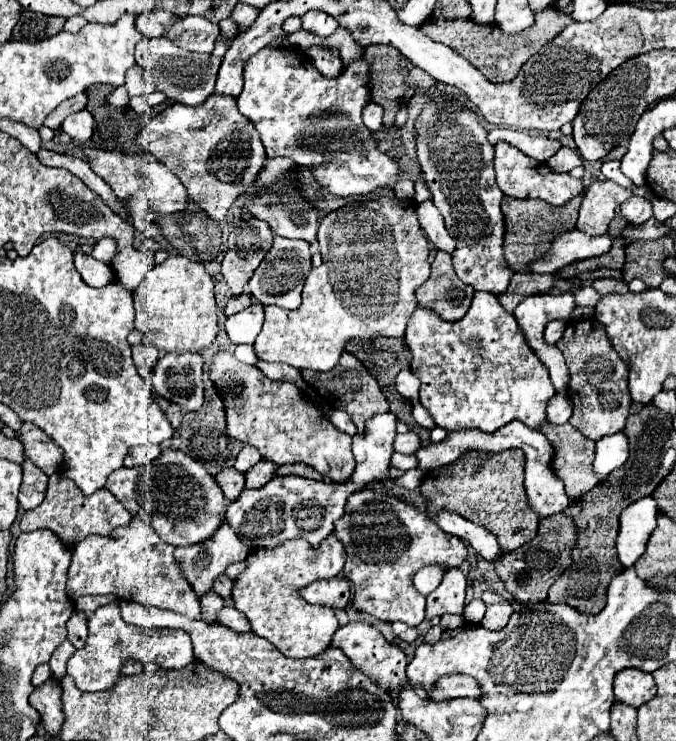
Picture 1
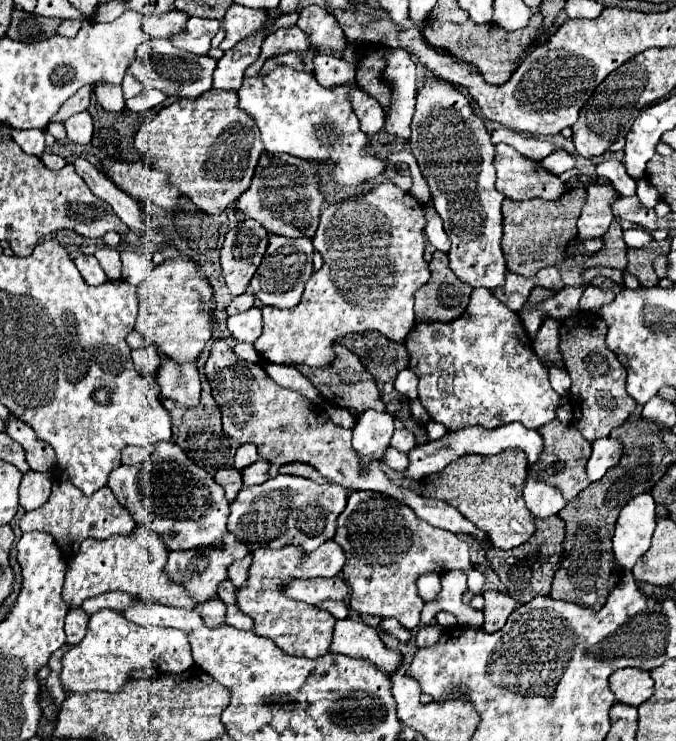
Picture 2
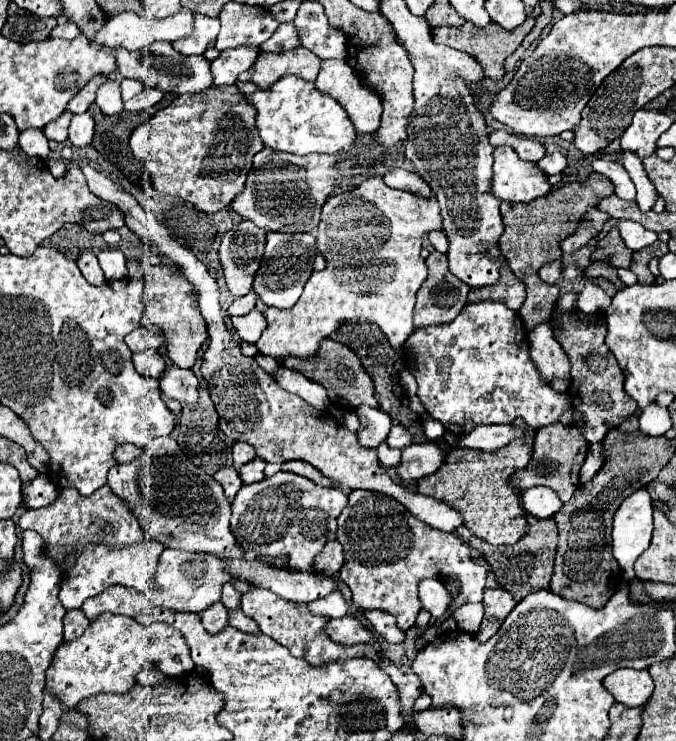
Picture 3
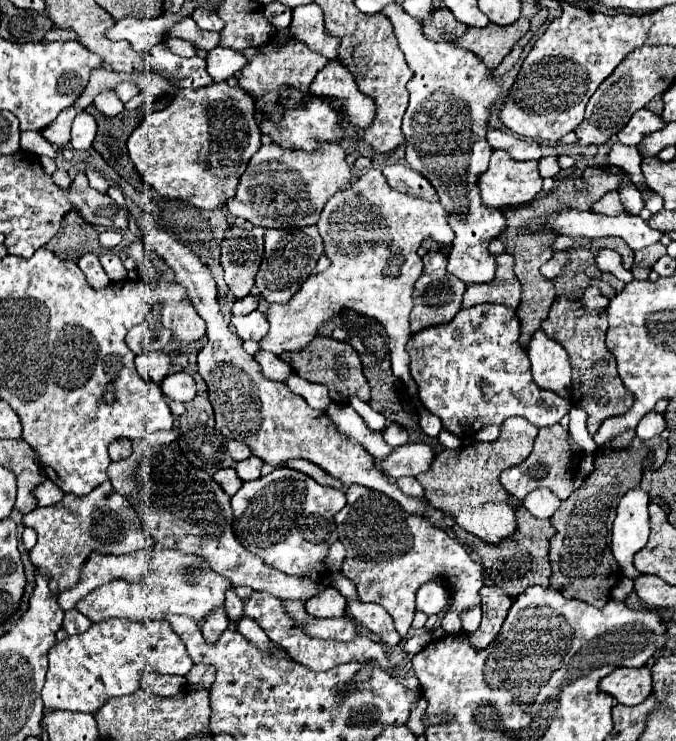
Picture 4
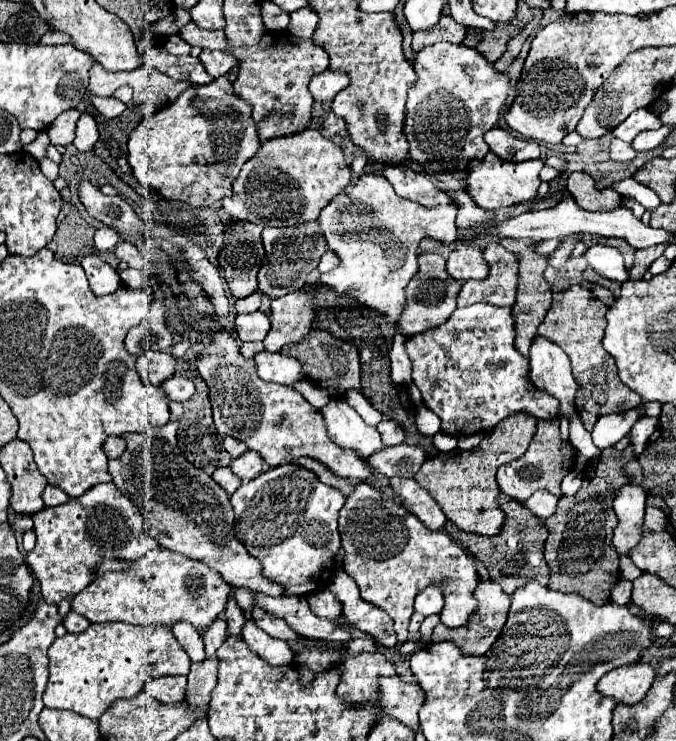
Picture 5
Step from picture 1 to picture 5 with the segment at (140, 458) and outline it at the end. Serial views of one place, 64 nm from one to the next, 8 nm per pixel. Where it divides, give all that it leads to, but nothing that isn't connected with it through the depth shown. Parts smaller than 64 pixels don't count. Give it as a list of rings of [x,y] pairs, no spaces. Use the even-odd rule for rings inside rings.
[[[108,436],[104,442],[104,452],[108,458],[118,458],[126,450],[126,442],[122,436]]]

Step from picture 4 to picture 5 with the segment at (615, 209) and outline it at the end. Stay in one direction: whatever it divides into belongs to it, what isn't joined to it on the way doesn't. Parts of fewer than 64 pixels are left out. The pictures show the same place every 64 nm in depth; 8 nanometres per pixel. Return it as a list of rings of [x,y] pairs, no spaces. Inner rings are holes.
[[[572,172],[566,180],[566,188],[570,190],[576,204],[588,212],[598,212],[598,210],[606,212],[620,204],[620,198],[616,196],[616,192],[612,188],[596,190],[592,176],[586,172]]]

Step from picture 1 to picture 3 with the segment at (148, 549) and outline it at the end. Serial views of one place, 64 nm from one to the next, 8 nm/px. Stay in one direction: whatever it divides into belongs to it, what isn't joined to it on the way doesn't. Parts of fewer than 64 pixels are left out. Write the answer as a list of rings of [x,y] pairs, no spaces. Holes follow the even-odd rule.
[[[146,534],[146,540],[134,546],[126,546],[124,550],[110,550],[102,544],[88,544],[82,552],[82,556],[76,560],[74,568],[70,570],[68,578],[64,578],[60,588],[60,602],[66,610],[80,608],[82,602],[94,594],[100,594],[100,590],[122,584],[136,590],[154,590],[154,570],[158,556],[162,554],[162,544],[156,542],[150,534]]]

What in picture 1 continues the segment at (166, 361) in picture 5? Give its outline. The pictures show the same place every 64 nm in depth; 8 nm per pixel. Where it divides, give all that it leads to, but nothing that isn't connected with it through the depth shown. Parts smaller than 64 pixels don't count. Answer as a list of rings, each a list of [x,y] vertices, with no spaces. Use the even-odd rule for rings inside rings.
[[[142,342],[138,346],[132,346],[132,358],[140,376],[150,378],[152,368],[156,366],[156,360],[160,358],[160,352],[150,342]]]

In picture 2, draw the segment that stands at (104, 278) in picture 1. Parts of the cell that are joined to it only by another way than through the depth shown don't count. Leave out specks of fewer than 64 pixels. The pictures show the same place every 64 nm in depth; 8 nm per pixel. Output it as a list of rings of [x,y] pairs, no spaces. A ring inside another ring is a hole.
[[[82,254],[82,256],[78,256],[74,262],[76,262],[76,268],[80,270],[80,274],[84,276],[84,280],[86,280],[88,284],[100,286],[100,284],[106,282],[106,274],[104,274],[104,270],[100,268],[98,260],[96,260],[92,254]]]

